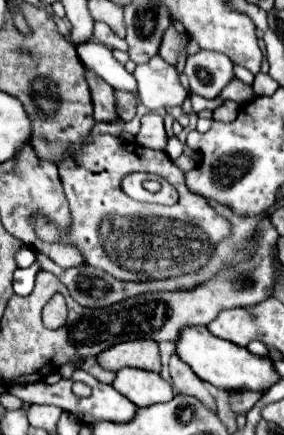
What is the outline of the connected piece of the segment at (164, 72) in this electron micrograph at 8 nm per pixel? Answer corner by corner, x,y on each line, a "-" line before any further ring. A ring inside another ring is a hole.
154,56
146,64
138,64
134,78
138,80
140,102
152,110
180,106
188,96
180,84
176,68
164,62
160,56

